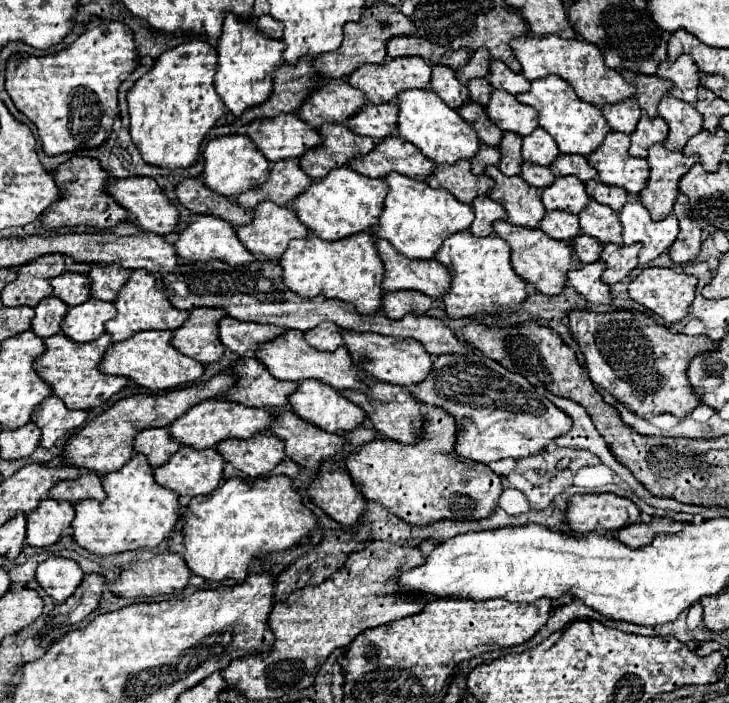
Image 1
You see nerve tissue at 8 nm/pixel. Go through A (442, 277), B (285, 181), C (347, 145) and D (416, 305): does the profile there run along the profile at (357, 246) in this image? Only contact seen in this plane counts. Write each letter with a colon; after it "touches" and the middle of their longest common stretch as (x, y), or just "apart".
A: touches (381, 264)
B: apart
C: apart
D: touches (380, 301)

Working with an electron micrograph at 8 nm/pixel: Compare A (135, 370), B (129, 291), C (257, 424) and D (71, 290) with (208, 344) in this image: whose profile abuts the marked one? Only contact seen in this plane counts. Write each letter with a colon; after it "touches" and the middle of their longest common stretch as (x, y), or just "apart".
A: touches (184, 353)
B: touches (184, 321)
C: apart
D: apart

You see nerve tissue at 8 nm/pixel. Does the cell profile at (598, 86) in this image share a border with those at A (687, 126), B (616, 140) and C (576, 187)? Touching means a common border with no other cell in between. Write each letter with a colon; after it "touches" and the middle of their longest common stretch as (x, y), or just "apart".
A: apart
B: apart
C: apart

